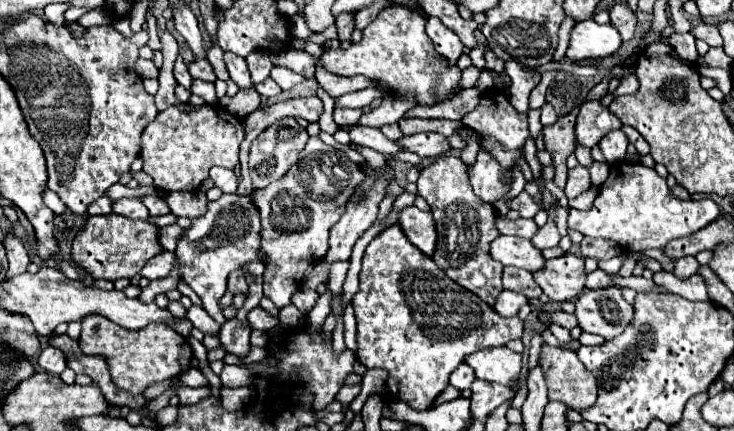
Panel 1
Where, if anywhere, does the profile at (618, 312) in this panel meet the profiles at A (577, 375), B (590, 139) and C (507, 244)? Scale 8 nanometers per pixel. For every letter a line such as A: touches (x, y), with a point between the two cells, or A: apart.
A: apart
B: apart
C: apart

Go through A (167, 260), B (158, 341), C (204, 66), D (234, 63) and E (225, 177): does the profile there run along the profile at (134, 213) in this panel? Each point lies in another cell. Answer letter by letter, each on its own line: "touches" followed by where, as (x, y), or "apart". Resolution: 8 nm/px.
A: apart
B: apart
C: apart
D: apart
E: apart

